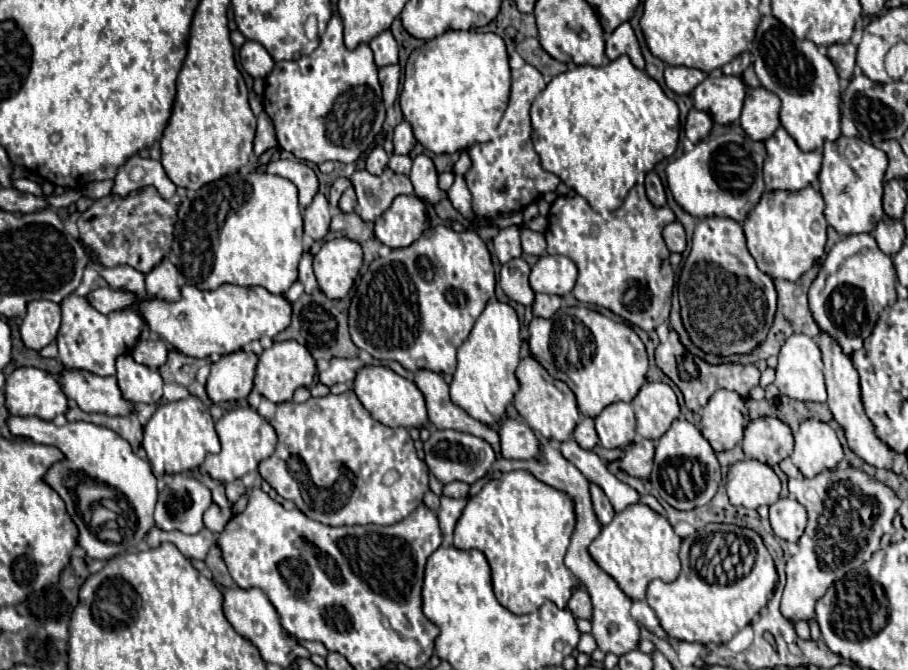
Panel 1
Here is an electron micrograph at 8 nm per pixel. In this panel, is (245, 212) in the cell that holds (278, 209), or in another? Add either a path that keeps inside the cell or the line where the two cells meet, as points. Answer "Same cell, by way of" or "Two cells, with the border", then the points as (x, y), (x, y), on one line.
Same cell, by way of (267, 201)

